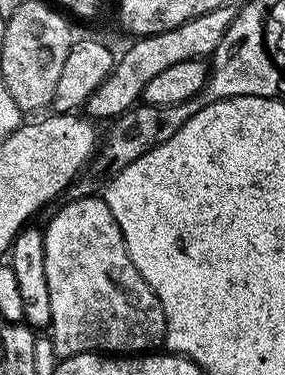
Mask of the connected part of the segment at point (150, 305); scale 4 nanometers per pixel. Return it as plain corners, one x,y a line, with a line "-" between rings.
105,197
82,198
57,207
53,218
44,226
44,277
48,280
48,297
52,299
48,330
54,339
54,353
59,359
93,353
134,356
139,352
157,351
165,343
164,308
160,308
160,300
144,276
136,272
120,224
116,224

